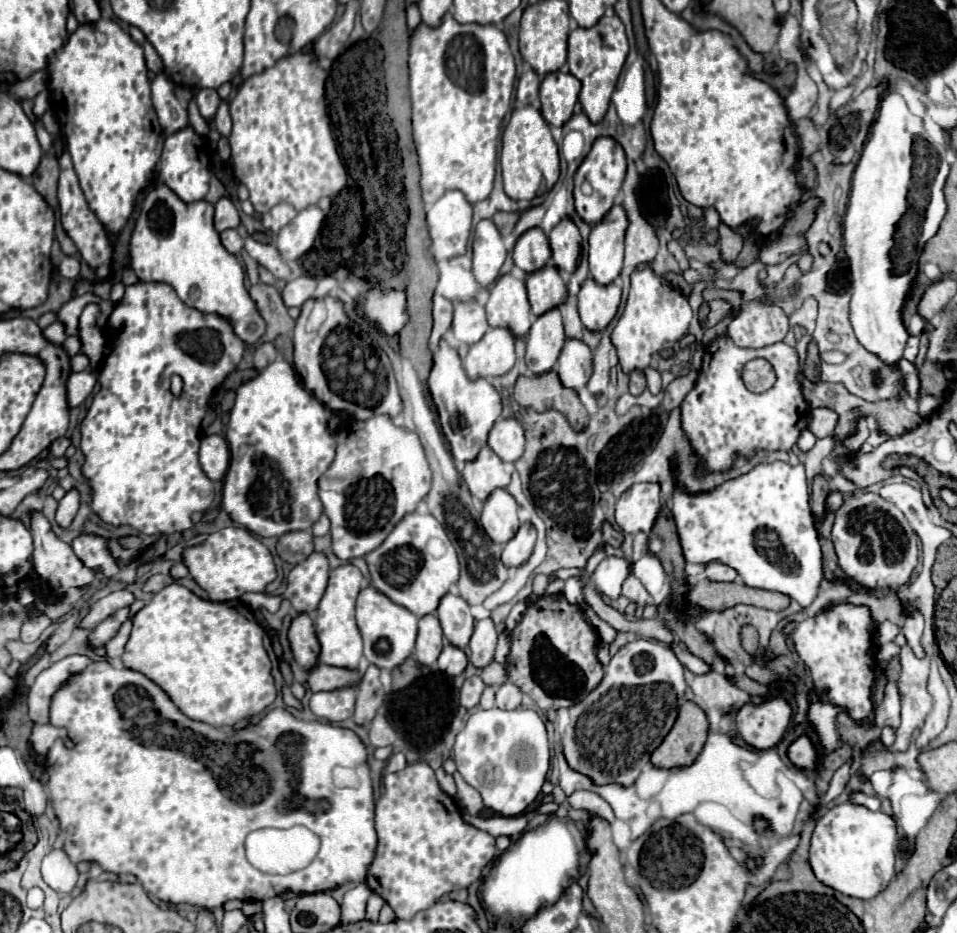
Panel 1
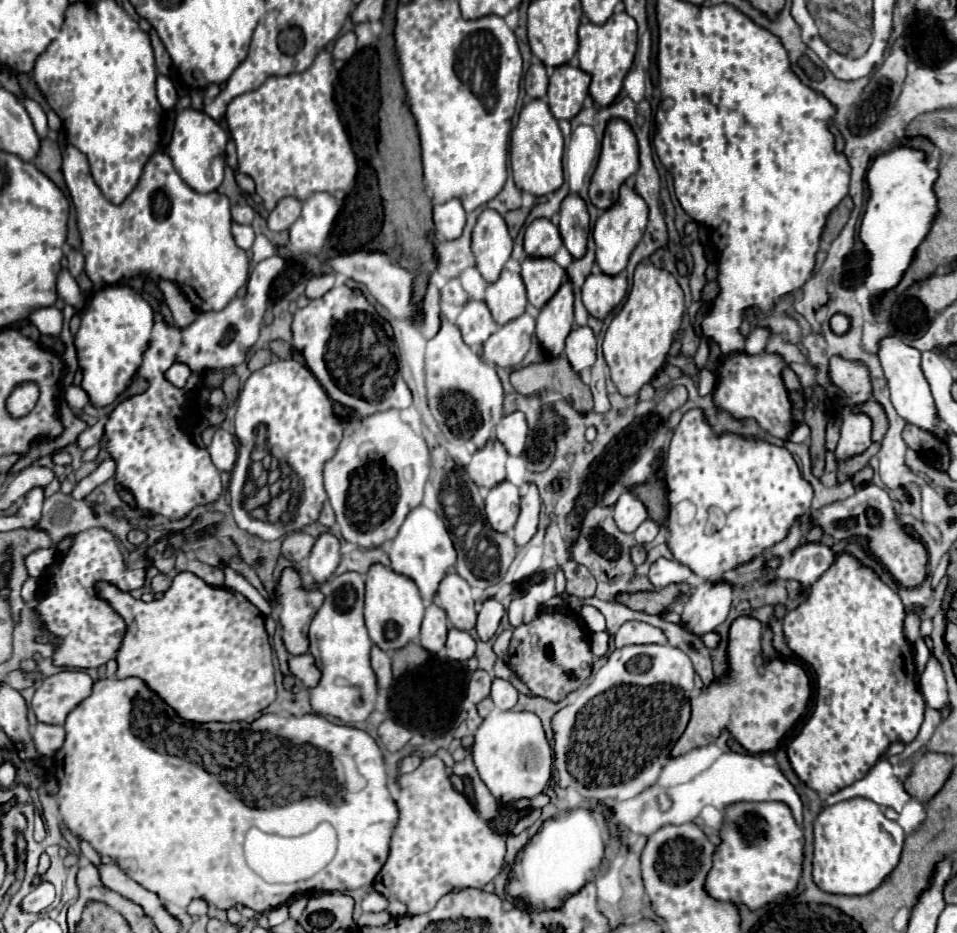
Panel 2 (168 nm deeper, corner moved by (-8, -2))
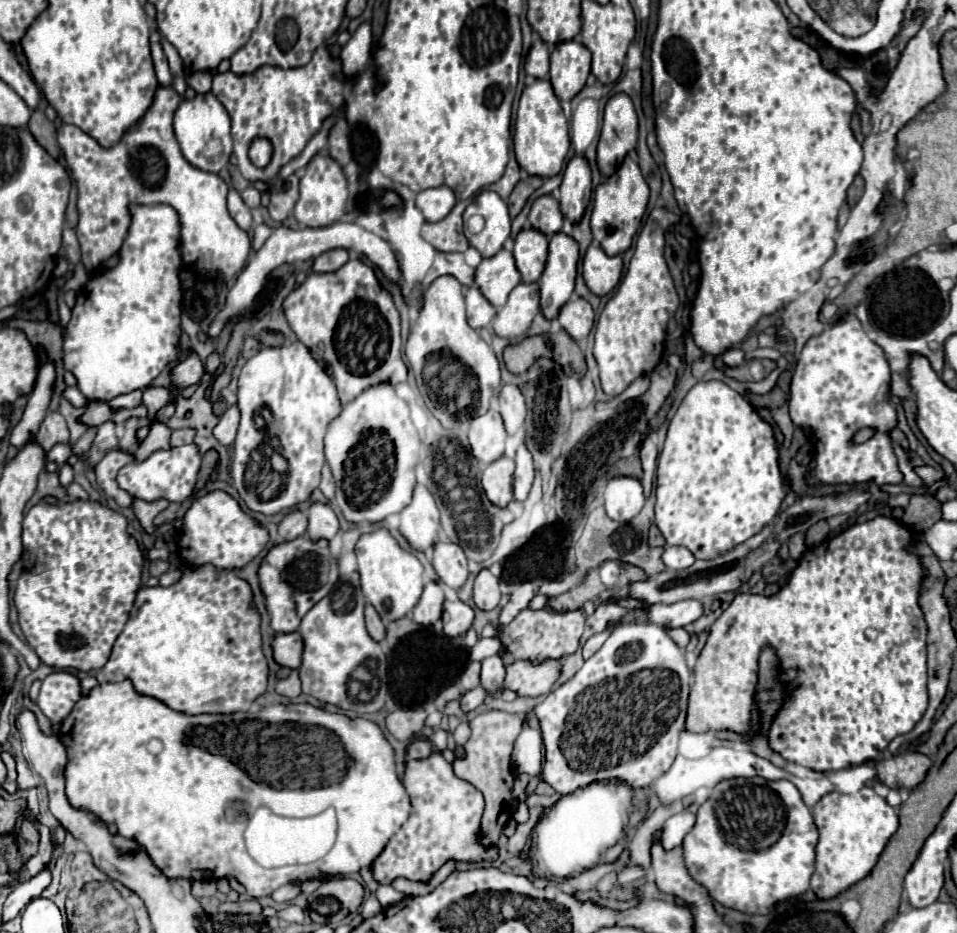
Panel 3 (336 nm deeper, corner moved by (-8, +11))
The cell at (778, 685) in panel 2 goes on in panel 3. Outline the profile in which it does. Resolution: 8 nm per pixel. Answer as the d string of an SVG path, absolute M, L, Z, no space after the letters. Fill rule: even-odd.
M877 515L875 519L857 523L819 545L807 547L807 551L801 555L797 567L791 571L789 581L775 595L765 597L765 595L739 593L731 601L731 605L721 613L721 617L711 625L707 643L697 659L695 673L693 673L691 697L689 697L689 711L687 711L687 731L699 733L699 731L709 731L709 729L711 731L729 729L738 734L746 734L751 724L754 692L758 683L759 653L763 647L771 647L779 655L779 663L781 663L779 665L779 681L787 689L787 699L783 701L781 709L773 717L767 737L769 737L769 747L775 753L779 753L785 761L803 765L807 769L819 771L819 773L839 771L839 769L847 769L847 767L855 767L855 765L873 761L881 751L887 749L891 739L895 739L897 735L909 733L919 723L919 719L923 717L923 713L927 709L927 647L925 647L927 645L927 623L925 623L923 611L919 607L921 583L927 577L927 569L921 565L921 557L911 555L911 551L909 551L911 545L915 545L915 539L911 537L909 527L905 527L903 523L899 523L891 517ZM791 681L799 681L793 687L793 693L791 693Z

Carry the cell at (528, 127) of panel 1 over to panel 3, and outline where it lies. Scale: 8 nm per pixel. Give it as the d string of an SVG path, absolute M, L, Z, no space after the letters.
M535 79L527 85L519 99L517 121L515 121L515 157L517 163L537 177L553 177L563 169L565 155L570 149L569 123L563 115L559 99L547 79Z

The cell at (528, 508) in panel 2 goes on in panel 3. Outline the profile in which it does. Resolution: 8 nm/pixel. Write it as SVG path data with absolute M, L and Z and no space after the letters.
M521 445L517 449L517 455L515 455L515 483L513 483L513 489L515 489L515 499L517 501L525 501L527 495L529 495L529 489L531 489L531 483L533 483L533 475L535 475L535 467L533 467L533 459L531 459L531 453L525 445Z

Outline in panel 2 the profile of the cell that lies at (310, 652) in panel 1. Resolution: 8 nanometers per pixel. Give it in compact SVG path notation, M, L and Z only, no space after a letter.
M291 568L283 570L281 582L277 586L277 594L281 600L281 616L279 622L283 626L283 642L293 656L301 656L309 652L309 626L315 618L315 612L323 604L321 592L305 592L301 588L299 574Z

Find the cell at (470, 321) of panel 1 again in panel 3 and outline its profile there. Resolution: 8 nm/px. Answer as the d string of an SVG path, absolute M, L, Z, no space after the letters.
M475 285L469 287L469 291L465 293L465 303L467 303L467 319L473 329L491 325L497 311L495 307L491 307L491 303L487 303L487 299L483 299L483 295L479 295L479 289Z

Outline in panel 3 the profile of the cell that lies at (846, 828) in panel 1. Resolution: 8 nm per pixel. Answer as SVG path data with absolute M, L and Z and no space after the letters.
M863 787L853 795L827 793L813 807L813 819L819 827L817 861L811 877L811 889L817 899L833 899L853 883L863 879L875 867L889 837L897 831L897 811L887 805L871 787Z

